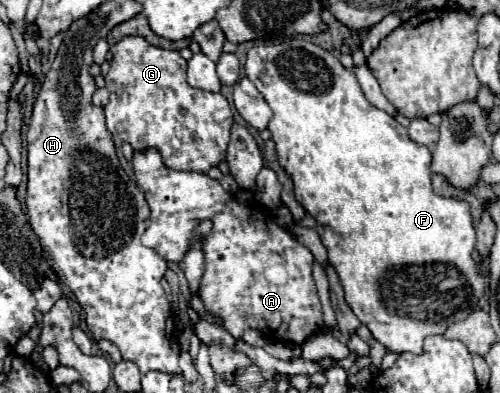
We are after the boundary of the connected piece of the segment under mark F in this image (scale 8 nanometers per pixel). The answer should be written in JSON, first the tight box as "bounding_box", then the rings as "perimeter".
{"bounding_box":[246,37,484,353],"perimeter":[[[292,37],[286,39],[278,45],[256,45],[248,51],[248,59],[246,59],[246,77],[256,85],[256,89],[262,93],[262,97],[266,99],[266,103],[270,105],[270,109],[274,111],[274,117],[268,125],[270,133],[272,133],[272,141],[276,143],[276,153],[278,153],[278,163],[284,167],[284,171],[290,175],[292,183],[294,183],[294,197],[296,201],[306,209],[306,213],[310,213],[316,219],[316,231],[324,243],[324,247],[328,249],[328,259],[330,265],[334,267],[334,271],[340,277],[340,283],[344,287],[344,297],[346,303],[350,305],[350,309],[354,311],[354,315],[360,319],[362,325],[366,325],[372,333],[372,337],[382,343],[386,347],[386,351],[392,353],[422,353],[422,343],[428,335],[442,335],[448,325],[454,325],[456,321],[462,321],[464,317],[468,317],[468,313],[472,311],[472,307],[478,303],[478,299],[484,293],[484,277],[480,275],[476,261],[472,259],[472,251],[474,251],[474,243],[476,243],[476,233],[472,227],[472,217],[470,217],[470,205],[466,201],[456,201],[456,199],[444,199],[432,193],[430,187],[430,161],[432,155],[428,151],[428,147],[424,145],[416,145],[410,137],[408,131],[394,119],[388,117],[388,113],[372,107],[352,69],[346,69],[338,57],[334,57],[330,51]]]}

